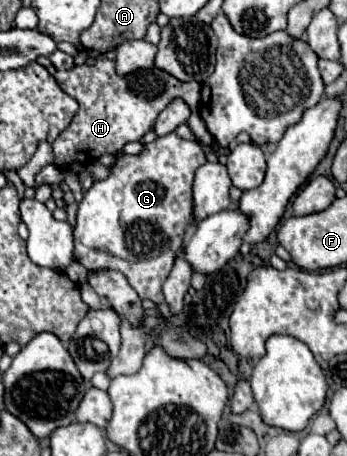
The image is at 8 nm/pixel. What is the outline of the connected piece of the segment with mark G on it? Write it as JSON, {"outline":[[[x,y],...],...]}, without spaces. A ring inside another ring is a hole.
{"outline":[[[175,133],[155,139],[145,145],[137,155],[121,157],[111,173],[95,181],[85,193],[77,211],[77,225],[73,229],[75,237],[75,257],[85,269],[117,269],[121,271],[129,285],[137,291],[141,299],[151,299],[153,303],[163,303],[163,283],[171,273],[173,261],[183,245],[183,235],[193,223],[193,175],[199,165],[205,163],[205,153],[199,143],[185,141]]]}

